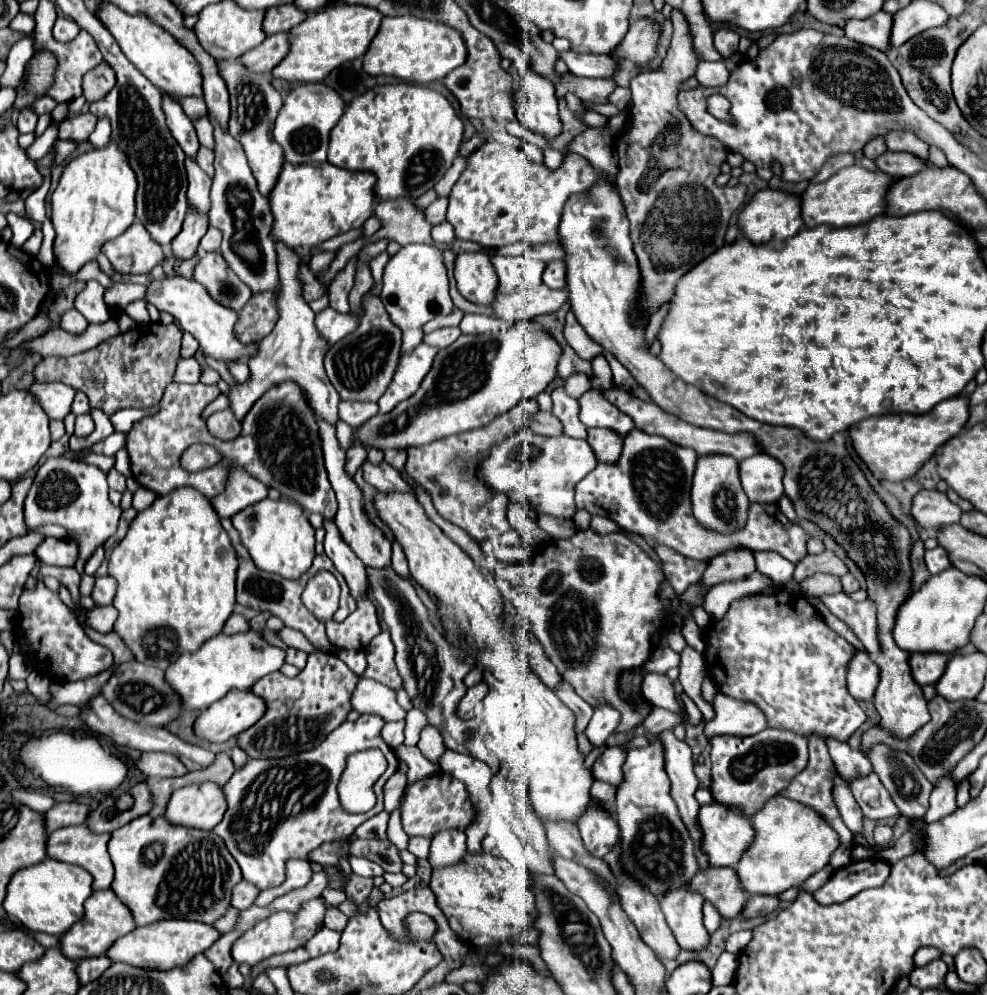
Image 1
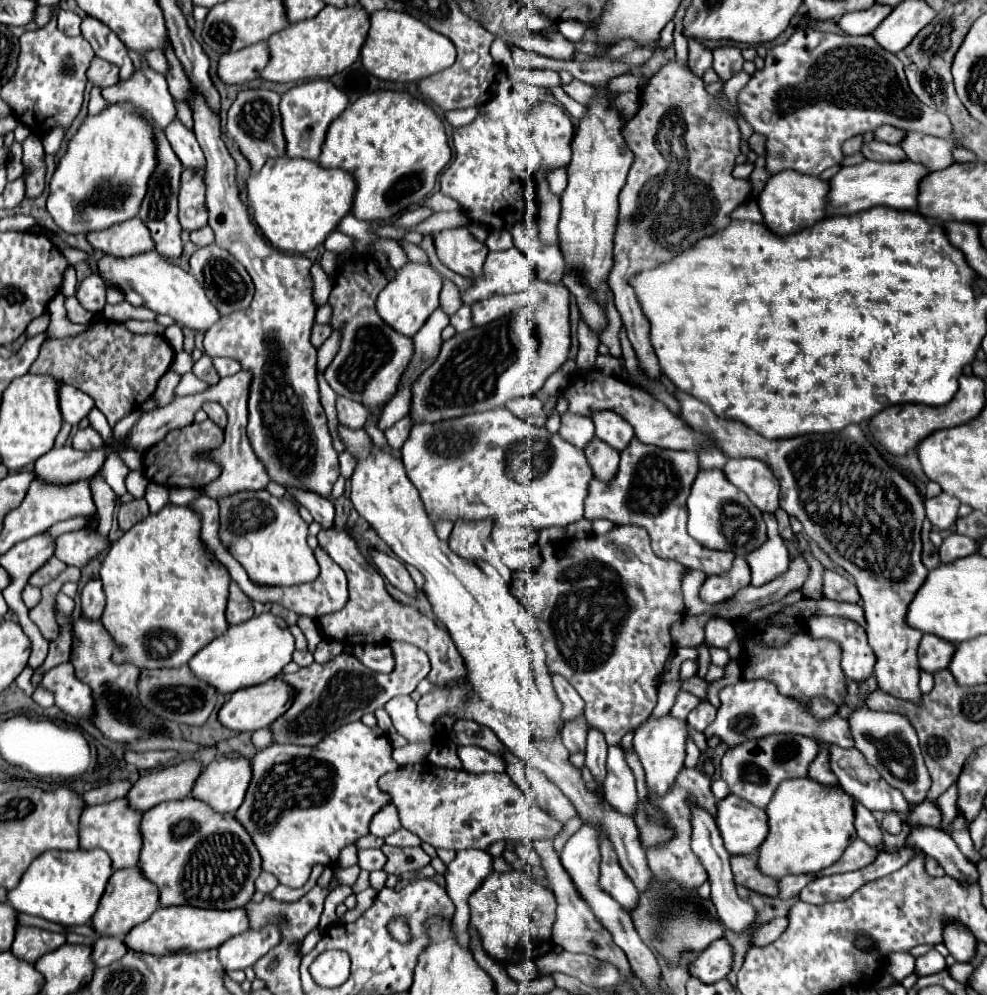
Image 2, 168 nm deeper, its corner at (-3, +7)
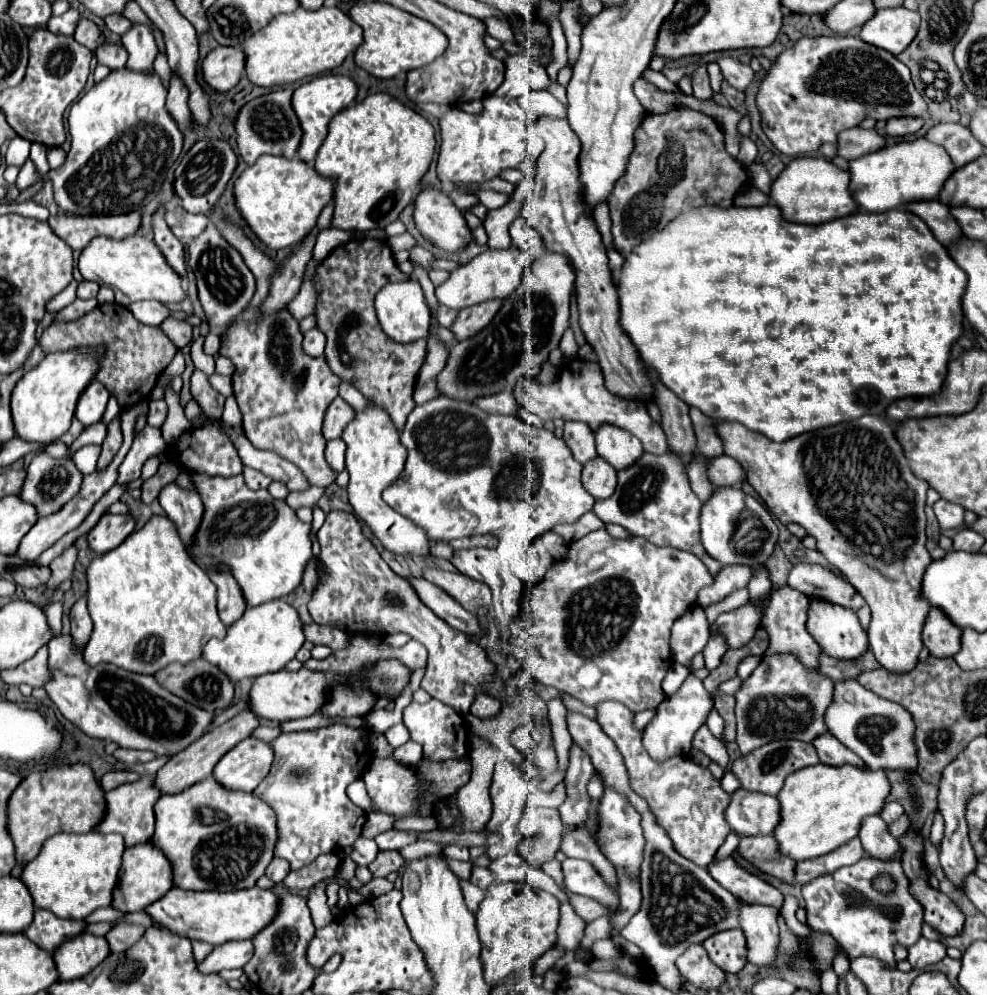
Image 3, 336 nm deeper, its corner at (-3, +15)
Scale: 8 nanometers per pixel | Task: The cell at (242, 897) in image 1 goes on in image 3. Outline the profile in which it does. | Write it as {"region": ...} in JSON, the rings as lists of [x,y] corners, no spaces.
{"region":[[[273,859],[271,863],[269,863],[269,867],[267,867],[267,871],[265,871],[265,875],[273,881],[273,883],[281,883],[285,877],[287,877],[287,873],[289,873],[291,869],[289,869],[289,865],[287,865],[287,861],[281,861],[281,859]]]}

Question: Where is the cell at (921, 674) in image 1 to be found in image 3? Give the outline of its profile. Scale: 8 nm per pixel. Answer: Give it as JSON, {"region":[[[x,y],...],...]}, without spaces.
{"region":[[[931,609],[923,627],[923,645],[933,657],[953,657],[961,649],[961,629],[941,609]]]}

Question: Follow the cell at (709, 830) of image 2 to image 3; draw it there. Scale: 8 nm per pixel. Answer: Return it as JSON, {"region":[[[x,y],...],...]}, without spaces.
{"region":[[[753,903],[739,905],[741,931],[747,939],[747,957],[755,965],[769,965],[775,959],[779,941],[777,909]]]}

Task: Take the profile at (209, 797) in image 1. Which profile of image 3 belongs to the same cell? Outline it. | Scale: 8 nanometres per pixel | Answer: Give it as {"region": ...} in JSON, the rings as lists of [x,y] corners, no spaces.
{"region":[[[253,737],[243,739],[227,751],[213,769],[213,777],[231,791],[251,793],[271,767],[271,747]]]}

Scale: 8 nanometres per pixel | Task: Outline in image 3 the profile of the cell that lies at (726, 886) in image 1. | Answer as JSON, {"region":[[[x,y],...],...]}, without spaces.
{"region":[[[771,835],[741,837],[737,851],[743,859],[747,859],[759,871],[763,871],[771,877],[777,877],[785,883],[793,883],[795,861],[791,861],[789,857],[783,857],[779,853],[775,837],[771,837]]]}

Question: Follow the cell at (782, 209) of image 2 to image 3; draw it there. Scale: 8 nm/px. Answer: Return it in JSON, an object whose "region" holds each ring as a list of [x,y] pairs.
{"region":[[[797,157],[773,181],[769,197],[781,209],[785,221],[819,225],[857,211],[857,205],[847,193],[847,181],[849,173],[835,167],[825,157]]]}

